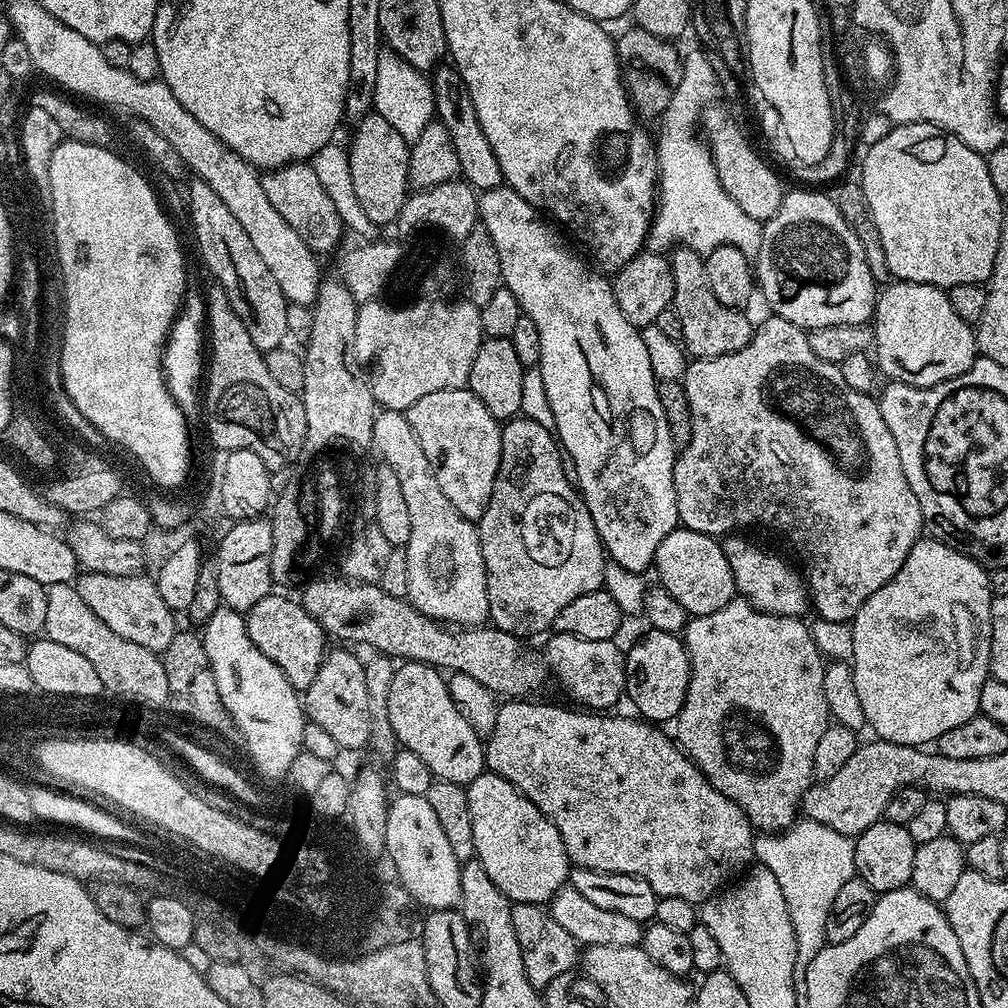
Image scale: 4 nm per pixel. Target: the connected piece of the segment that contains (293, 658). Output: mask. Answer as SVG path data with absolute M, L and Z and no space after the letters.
M270 594L262 598L262 602L254 602L254 606L246 614L250 642L286 674L290 686L303 690L314 682L318 670L326 655L324 640L326 633L322 625L307 612L299 599L288 596Z

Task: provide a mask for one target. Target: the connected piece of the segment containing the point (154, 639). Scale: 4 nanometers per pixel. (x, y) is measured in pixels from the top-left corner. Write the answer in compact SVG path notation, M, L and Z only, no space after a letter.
M85 571L74 586L78 594L82 594L82 602L86 602L114 634L138 642L138 646L146 646L146 650L157 654L163 654L166 646L170 646L170 638L174 638L178 630L178 616L162 602L162 594L158 594L158 586L151 575L115 576Z

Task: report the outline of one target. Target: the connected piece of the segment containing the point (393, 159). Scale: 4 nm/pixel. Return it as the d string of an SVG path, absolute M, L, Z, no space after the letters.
M371 111L367 116L363 116L361 120L355 125L356 133L352 136L352 144L347 145L348 157L350 158L350 178L354 178L354 194L358 194L358 202L362 202L362 206L366 210L366 218L370 218L377 226L384 226L391 222L399 221L400 211L404 203L408 201L410 195L410 185L408 183L408 149L410 147L409 141L402 138L402 134L398 134L398 130L394 130L394 126L390 126L390 122L386 122L386 118L382 118L376 111Z

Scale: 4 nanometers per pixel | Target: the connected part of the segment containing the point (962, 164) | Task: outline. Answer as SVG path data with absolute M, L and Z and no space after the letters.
M898 124L892 127L890 134L882 138L882 142L874 142L867 145L864 156L864 165L860 168L858 183L866 194L866 202L870 214L874 218L874 226L878 226L878 234L882 238L882 250L886 250L886 262L889 273L897 281L909 280L915 284L929 284L935 288L945 290L954 286L962 286L962 282L974 282L984 284L992 277L994 270L994 258L998 254L998 238L1002 234L1002 214L1006 210L1003 204L1002 193L994 190L994 182L990 182L990 170L987 159L981 153L970 150L958 138L954 138L949 132L944 132L933 124Z

